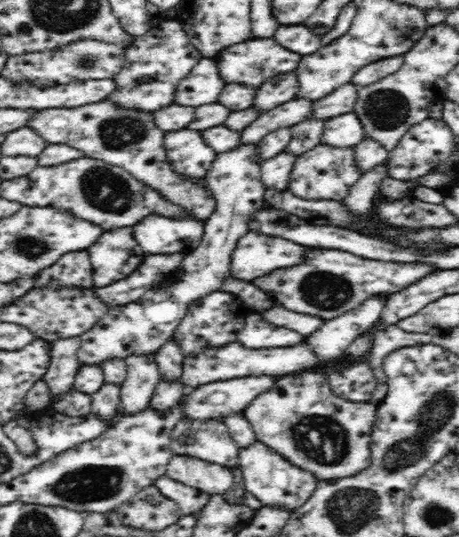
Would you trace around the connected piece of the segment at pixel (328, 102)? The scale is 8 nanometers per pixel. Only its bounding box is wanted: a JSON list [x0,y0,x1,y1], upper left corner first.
[309,82,359,121]

